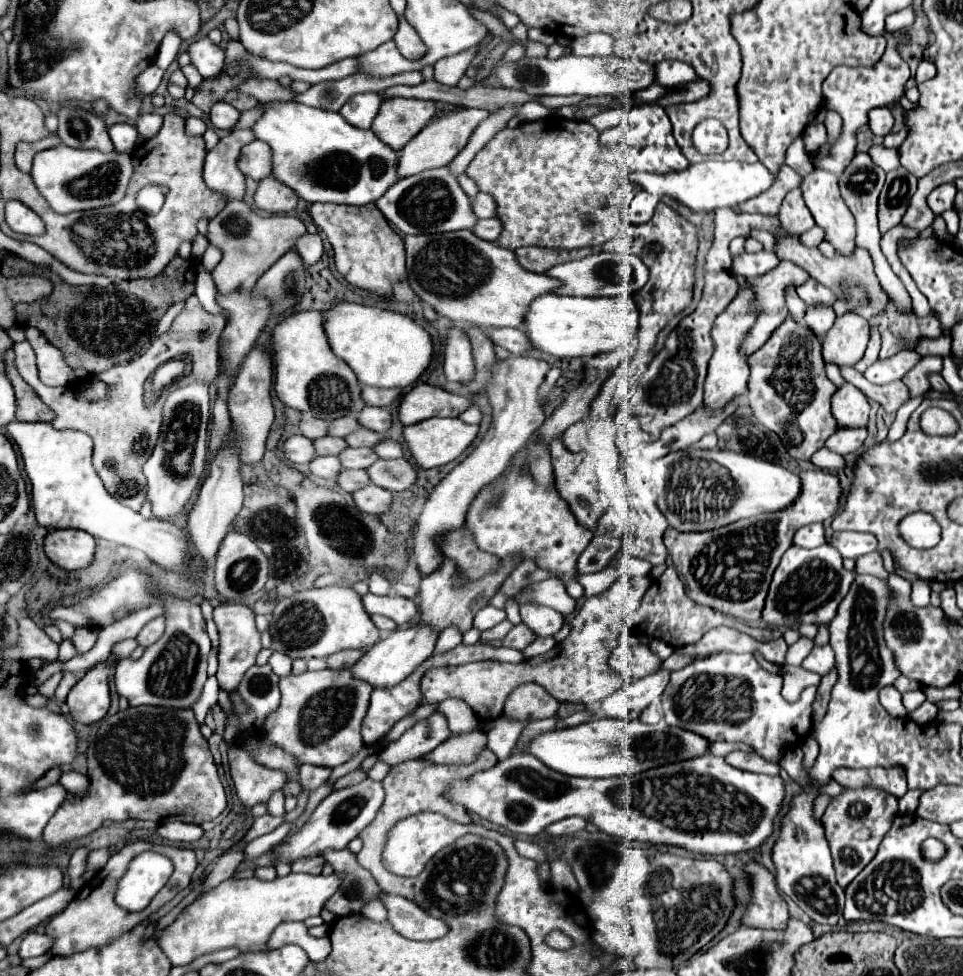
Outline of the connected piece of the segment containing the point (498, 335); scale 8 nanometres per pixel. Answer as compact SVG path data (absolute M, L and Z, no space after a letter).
M483 328L495 346L509 350L511 354L525 354L529 350L529 340L519 328Z

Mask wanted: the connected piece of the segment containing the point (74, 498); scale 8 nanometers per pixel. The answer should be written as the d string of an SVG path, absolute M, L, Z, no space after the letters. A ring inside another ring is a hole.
M19 422L5 426L7 436L19 446L25 472L31 480L31 498L37 522L47 530L79 528L93 538L143 550L167 570L181 570L187 562L187 532L167 520L143 518L139 512L117 502L103 486L91 464L93 440L85 432L55 430L49 422Z

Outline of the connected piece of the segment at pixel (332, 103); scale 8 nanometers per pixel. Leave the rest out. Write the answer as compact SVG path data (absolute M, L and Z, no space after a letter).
M357 72L357 74L347 76L343 80L319 82L315 86L311 86L307 92L299 94L295 100L301 102L301 104L307 104L307 106L337 112L355 94L379 92L379 90L385 90L385 88L395 86L395 84L415 86L415 84L421 84L421 82L423 82L421 72L401 72L401 74L393 74L393 76L383 76L383 78Z

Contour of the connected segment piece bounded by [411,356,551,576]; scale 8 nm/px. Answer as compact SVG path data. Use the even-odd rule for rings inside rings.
M511 356L507 360L497 360L493 368L493 380L487 386L487 398L493 406L493 422L485 438L479 442L479 446L459 464L455 466L433 490L429 500L423 504L421 516L415 524L415 534L411 538L411 550L413 560L417 564L417 570L425 576L439 568L443 562L443 556L437 550L437 536L445 534L453 528L459 528L465 522L465 512L469 504L473 502L473 496L493 482L501 472L507 468L509 460L517 450L521 450L531 434L543 424L545 412L539 406L537 390L545 380L545 374L549 372L549 364L545 360L537 360L531 356Z

